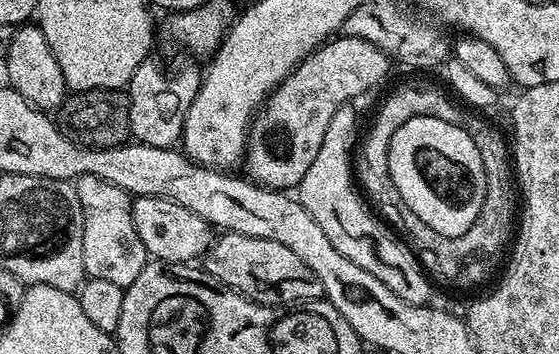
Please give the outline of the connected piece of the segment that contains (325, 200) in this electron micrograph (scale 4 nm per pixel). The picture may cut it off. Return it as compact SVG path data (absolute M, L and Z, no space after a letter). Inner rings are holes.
M347 105L336 109L336 113L332 113L332 121L328 121L328 129L324 133L324 141L320 141L320 149L316 152L316 158L312 160L312 165L308 165L308 173L304 173L304 177L298 183L296 198L304 205L304 209L308 209L308 213L312 213L312 221L316 221L320 229L324 229L328 241L332 241L332 245L336 245L336 249L339 253L344 253L348 261L360 265L360 269L368 269L372 277L380 277L380 281L384 281L384 285L388 285L388 289L392 289L396 297L417 307L429 304L432 283L426 272L422 270L417 255L371 210L363 192L356 186L356 167L352 159L350 163L350 154L356 151L354 138L358 135L358 115L352 108L353 106Z

